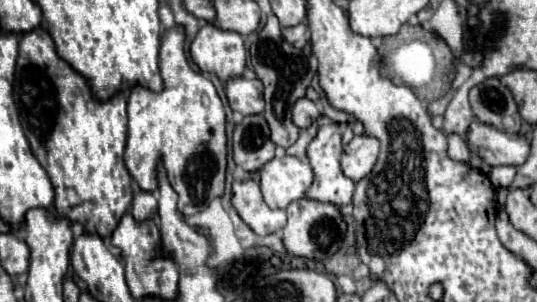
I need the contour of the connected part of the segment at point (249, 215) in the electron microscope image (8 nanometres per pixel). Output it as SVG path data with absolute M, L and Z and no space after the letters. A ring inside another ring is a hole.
M236 181L232 185L232 205L244 223L258 235L268 235L284 227L286 211L270 209L260 193L256 181Z

